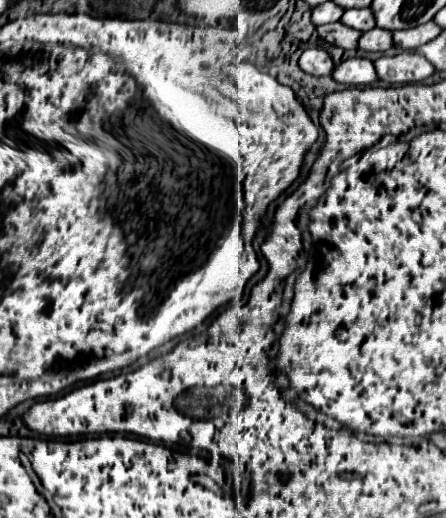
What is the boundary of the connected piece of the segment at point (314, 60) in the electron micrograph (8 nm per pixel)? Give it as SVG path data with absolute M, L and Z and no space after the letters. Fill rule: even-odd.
M322 48L304 50L298 64L310 76L328 76L332 72L332 68L334 68L334 62L332 62L330 54L326 50L322 50Z

